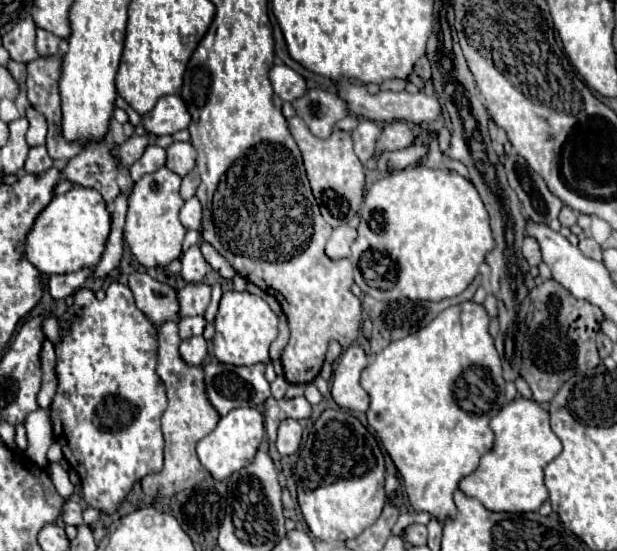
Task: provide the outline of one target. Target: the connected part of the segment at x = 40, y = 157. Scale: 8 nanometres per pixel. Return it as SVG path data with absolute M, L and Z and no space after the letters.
M34 146L34 148L30 148L28 158L26 158L26 166L24 166L26 172L30 172L30 174L42 174L44 170L48 170L52 166L54 166L54 160L48 156L46 146Z

